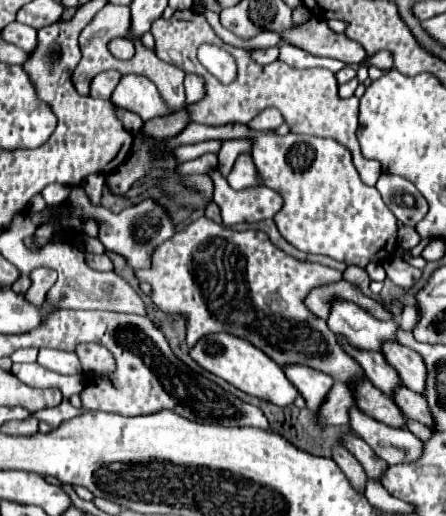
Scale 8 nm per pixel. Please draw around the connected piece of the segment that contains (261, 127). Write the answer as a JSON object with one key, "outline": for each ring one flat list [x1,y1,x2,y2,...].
{"outline":[[258,115,252,121,252,129,254,131,272,131,276,127,280,127,284,123,282,115]]}

